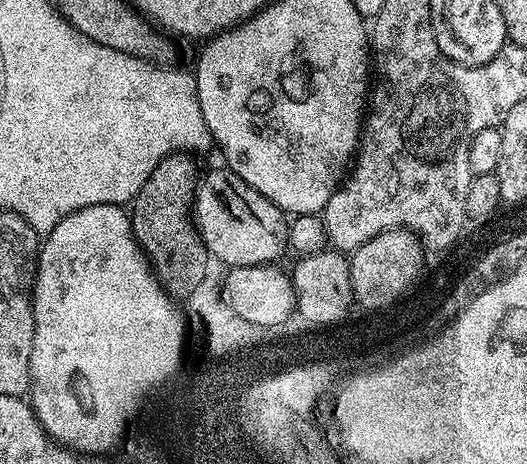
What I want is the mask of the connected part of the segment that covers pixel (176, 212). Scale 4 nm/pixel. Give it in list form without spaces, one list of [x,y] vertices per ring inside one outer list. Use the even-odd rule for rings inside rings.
[[[187,151],[172,152],[166,158],[162,158],[162,162],[154,166],[154,174],[146,178],[142,190],[138,190],[138,194],[130,201],[132,229],[136,240],[145,254],[151,253],[153,259],[156,259],[160,274],[173,292],[188,292],[189,288],[197,288],[196,281],[200,280],[201,272],[204,271],[204,255],[209,253],[194,219],[198,174],[196,176],[196,164],[191,158],[193,159]]]

